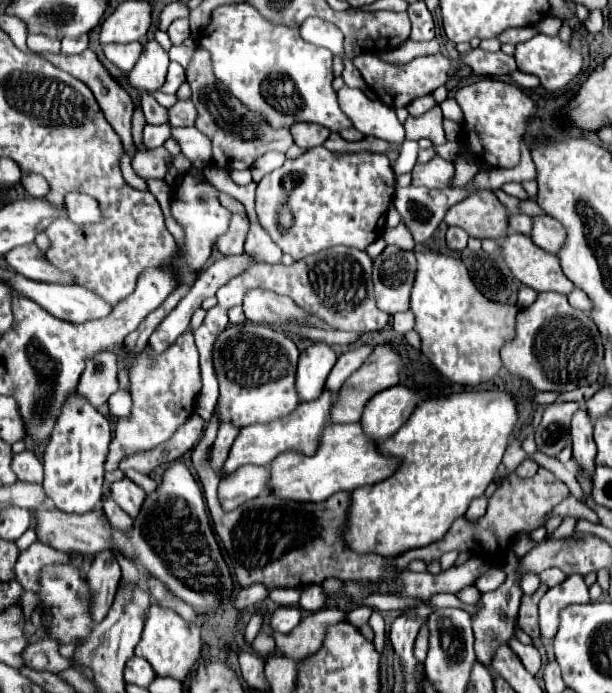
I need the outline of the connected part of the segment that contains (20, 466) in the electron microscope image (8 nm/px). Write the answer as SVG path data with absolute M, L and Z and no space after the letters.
M22 451L12 457L12 469L20 481L42 483L42 463L32 451Z

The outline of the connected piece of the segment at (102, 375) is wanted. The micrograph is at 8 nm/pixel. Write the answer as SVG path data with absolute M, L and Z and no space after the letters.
M104 351L98 353L94 359L88 361L78 389L80 397L88 399L92 407L102 407L112 393L118 391L118 381L116 381L116 353Z

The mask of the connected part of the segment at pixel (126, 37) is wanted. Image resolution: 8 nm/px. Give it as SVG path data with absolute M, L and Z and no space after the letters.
M124 1L104 19L100 29L100 43L132 43L142 41L150 27L150 5L144 1Z

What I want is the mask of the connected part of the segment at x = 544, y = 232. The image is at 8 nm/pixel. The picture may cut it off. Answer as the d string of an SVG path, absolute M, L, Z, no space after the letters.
M536 215L532 217L532 231L530 231L530 239L544 251L548 253L556 253L556 249L560 249L560 245L564 243L566 231L564 227L548 217L548 215Z

